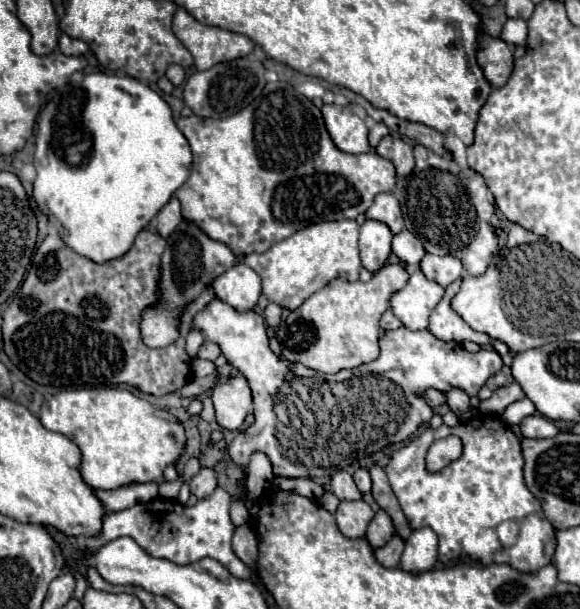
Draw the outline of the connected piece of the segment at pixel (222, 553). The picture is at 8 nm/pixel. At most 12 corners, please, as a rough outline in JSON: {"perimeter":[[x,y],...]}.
{"perimeter":[[231,495],[163,497],[105,513],[97,551],[129,535],[151,557],[251,569],[231,549]]}

